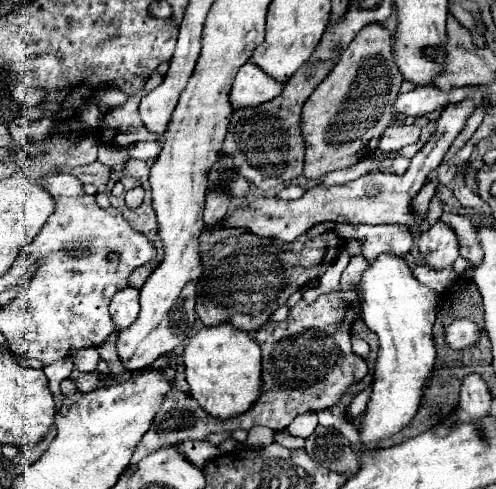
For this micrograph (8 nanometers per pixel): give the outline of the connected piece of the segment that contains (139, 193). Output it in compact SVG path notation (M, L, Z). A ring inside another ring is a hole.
M136 186L136 188L132 188L132 190L126 192L126 204L128 204L130 208L140 206L140 204L142 204L142 198L144 198L144 190L142 190L142 186Z

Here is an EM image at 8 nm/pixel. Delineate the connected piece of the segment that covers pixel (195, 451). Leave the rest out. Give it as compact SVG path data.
M206 440L202 442L184 442L184 444L176 444L176 450L196 468L204 468L208 464L208 460L212 460L214 456L218 456L218 448Z

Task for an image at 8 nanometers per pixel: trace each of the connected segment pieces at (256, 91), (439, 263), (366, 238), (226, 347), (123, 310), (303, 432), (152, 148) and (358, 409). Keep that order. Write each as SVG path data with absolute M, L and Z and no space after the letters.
M252 62L244 64L230 88L230 102L232 110L246 110L246 108L256 108L272 98L276 98L282 92L284 86L276 84L274 80L268 80L264 72L254 68Z
M438 222L428 232L422 232L422 236L418 238L418 248L420 256L428 260L432 268L452 266L454 260L458 258L456 232L444 222Z
M336 224L334 232L342 240L360 240L362 256L372 264L380 252L392 252L396 256L404 256L412 248L412 234L408 226L398 224L378 224L378 226L352 226L352 224Z
M230 324L204 328L190 338L182 358L186 366L186 382L190 384L190 396L206 414L216 416L218 420L228 420L248 412L260 398L264 388L262 354L250 334L232 328Z
M124 288L120 292L116 292L116 296L110 302L110 316L116 328L124 330L128 328L136 316L140 312L140 304L138 304L138 290L136 288Z
M308 412L308 414L302 414L302 416L296 416L292 420L292 424L288 426L288 432L292 436L300 436L300 438L308 438L318 426L318 418L316 418L316 412Z
M148 142L148 144L134 144L128 148L132 158L142 158L142 160L156 160L160 156L160 142Z
M370 384L366 389L357 394L355 398L352 400L350 406L347 409L347 413L345 416L346 421L349 421L349 413L350 413L350 422L360 415L365 409L368 403L370 393L372 391L372 384Z

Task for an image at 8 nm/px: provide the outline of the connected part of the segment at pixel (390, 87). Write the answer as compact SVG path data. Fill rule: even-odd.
M370 24L368 28L360 30L360 36L352 40L352 44L344 50L338 64L332 68L332 72L318 84L318 88L312 92L310 100L302 108L302 136L306 144L306 160L304 160L304 176L306 178L322 178L328 172L348 168L378 148L380 136L384 130L400 120L400 114L394 110L394 100L400 92L402 74L396 68L394 56L392 56L392 38L386 26L382 24ZM376 58L370 66L366 66L366 60Z

